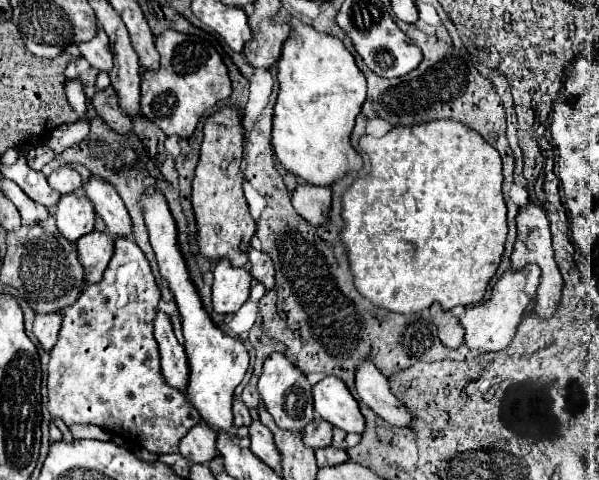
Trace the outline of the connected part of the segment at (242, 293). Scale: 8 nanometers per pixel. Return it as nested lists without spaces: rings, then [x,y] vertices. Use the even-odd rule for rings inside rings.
[[[219,260],[213,280],[213,308],[219,314],[235,314],[249,298],[251,274],[245,268],[235,268],[227,260]]]

